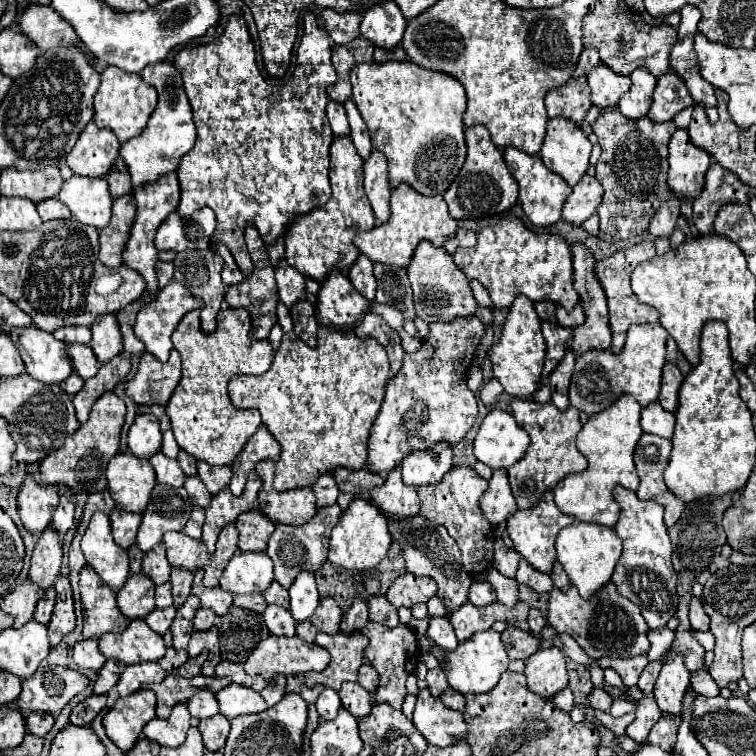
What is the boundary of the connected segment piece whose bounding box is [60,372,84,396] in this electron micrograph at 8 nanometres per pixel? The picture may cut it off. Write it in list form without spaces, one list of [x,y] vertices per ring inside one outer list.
[[[72,372],[72,376],[70,376],[68,380],[64,380],[60,386],[68,392],[68,396],[74,396],[74,394],[84,386],[84,380],[82,380],[82,378],[78,378],[78,374],[74,374],[74,372]]]

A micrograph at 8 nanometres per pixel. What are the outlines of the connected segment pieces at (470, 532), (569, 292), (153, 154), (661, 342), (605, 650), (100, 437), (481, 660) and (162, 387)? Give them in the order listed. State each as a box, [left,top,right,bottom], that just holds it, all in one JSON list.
[[418,466,494,576],[454,216,578,310],[120,62,196,190],[570,324,668,416],[546,582,650,658],[40,392,126,492],[442,630,508,694],[126,350,180,404]]

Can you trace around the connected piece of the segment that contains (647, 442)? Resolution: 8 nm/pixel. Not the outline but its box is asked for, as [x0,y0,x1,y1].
[634,434,686,526]

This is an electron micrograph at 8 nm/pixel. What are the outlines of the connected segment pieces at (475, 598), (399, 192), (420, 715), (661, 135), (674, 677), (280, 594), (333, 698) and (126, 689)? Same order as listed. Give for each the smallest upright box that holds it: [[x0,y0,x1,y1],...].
[[468,578,496,606],[354,186,456,266],[412,690,466,746],[592,110,674,242],[654,652,690,714],[264,580,288,606],[316,686,340,720],[116,662,166,696]]

